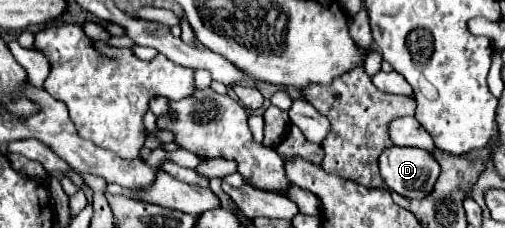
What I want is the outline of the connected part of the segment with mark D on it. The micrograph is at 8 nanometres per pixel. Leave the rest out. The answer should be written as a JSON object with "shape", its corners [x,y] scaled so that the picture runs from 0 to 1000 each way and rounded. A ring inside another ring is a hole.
{"shape":[[[776,645],[752,680],[752,759],[784,846],[832,873],[855,838],[867,785],[867,706],[836,654]]]}

